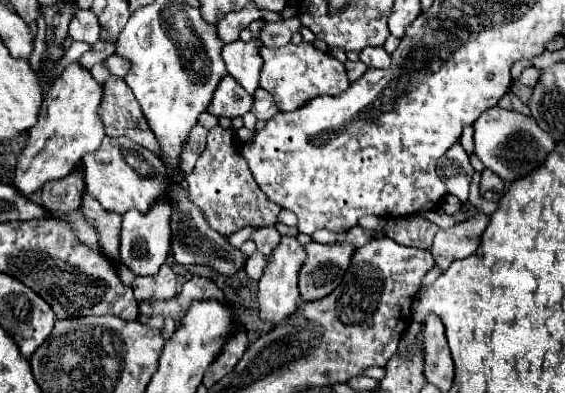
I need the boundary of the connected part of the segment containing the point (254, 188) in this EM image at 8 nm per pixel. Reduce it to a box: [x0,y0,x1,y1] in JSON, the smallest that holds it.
[185,126,281,236]

